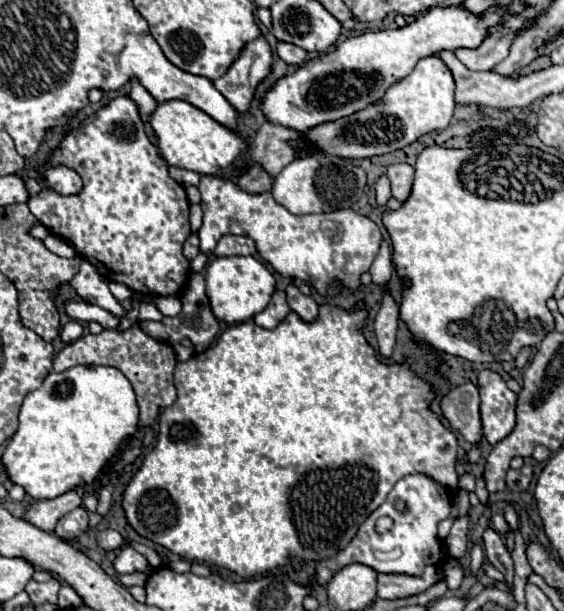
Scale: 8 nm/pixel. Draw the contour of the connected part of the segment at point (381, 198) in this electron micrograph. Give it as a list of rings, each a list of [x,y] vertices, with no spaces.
[[[380,175],[378,183],[376,183],[376,201],[378,205],[386,205],[386,201],[392,197],[390,193],[390,181],[386,175]]]

